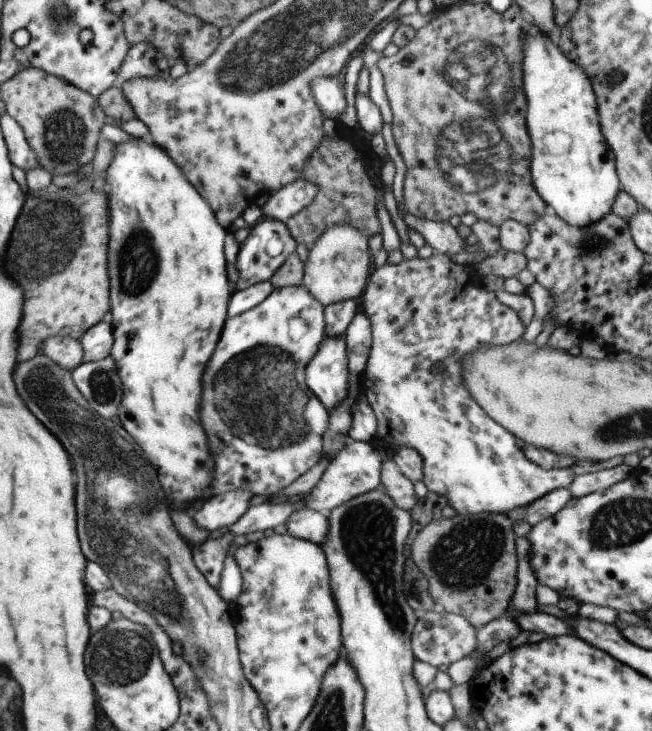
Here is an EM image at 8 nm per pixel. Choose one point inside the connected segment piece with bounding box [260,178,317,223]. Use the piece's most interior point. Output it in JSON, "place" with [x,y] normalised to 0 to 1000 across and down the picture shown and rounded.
{"place":[433,280]}

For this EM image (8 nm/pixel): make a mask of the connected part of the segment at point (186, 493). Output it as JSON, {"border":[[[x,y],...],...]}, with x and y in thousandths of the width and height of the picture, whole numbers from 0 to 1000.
{"border":[[[202,187],[187,197],[176,196],[176,208],[160,235],[161,263],[166,268],[164,282],[173,285],[173,334],[167,334],[167,383],[170,384],[170,408],[167,416],[167,435],[173,450],[173,471],[167,479],[170,492],[176,495],[179,517],[186,523],[186,550],[179,558],[176,572],[190,581],[192,591],[204,598],[216,613],[222,613],[222,624],[244,642],[247,668],[253,672],[253,689],[264,698],[301,699],[316,687],[319,673],[325,668],[327,650],[331,646],[331,632],[325,628],[321,605],[314,607],[314,594],[302,577],[302,553],[305,553],[305,528],[308,528],[308,509],[321,484],[327,482],[330,468],[336,465],[339,440],[345,440],[345,421],[351,410],[351,389],[345,380],[345,353],[342,353],[342,326],[345,315],[333,306],[324,285],[317,276],[302,265],[302,260],[284,246],[271,224],[259,216],[253,204],[244,202],[227,187]]]}

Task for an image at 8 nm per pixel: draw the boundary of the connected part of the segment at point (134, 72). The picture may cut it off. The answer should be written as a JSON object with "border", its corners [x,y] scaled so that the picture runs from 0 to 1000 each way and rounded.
{"border":[[[227,57],[199,62],[193,78],[184,88],[181,107],[184,114],[210,107],[256,107],[259,90],[256,78],[245,67],[235,66]]]}

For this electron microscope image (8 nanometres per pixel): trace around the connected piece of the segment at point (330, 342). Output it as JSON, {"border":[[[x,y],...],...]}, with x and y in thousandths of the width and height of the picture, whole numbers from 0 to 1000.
{"border":[[[503,458],[491,471],[489,479],[485,486],[480,487],[477,495],[472,497],[471,505],[466,508],[466,523],[465,528],[474,535],[479,546],[482,546],[485,555],[498,562],[511,561],[526,550],[529,539],[532,539],[532,505],[534,505],[534,487],[529,487],[529,473],[526,473],[528,460],[511,460],[505,462]]]}

